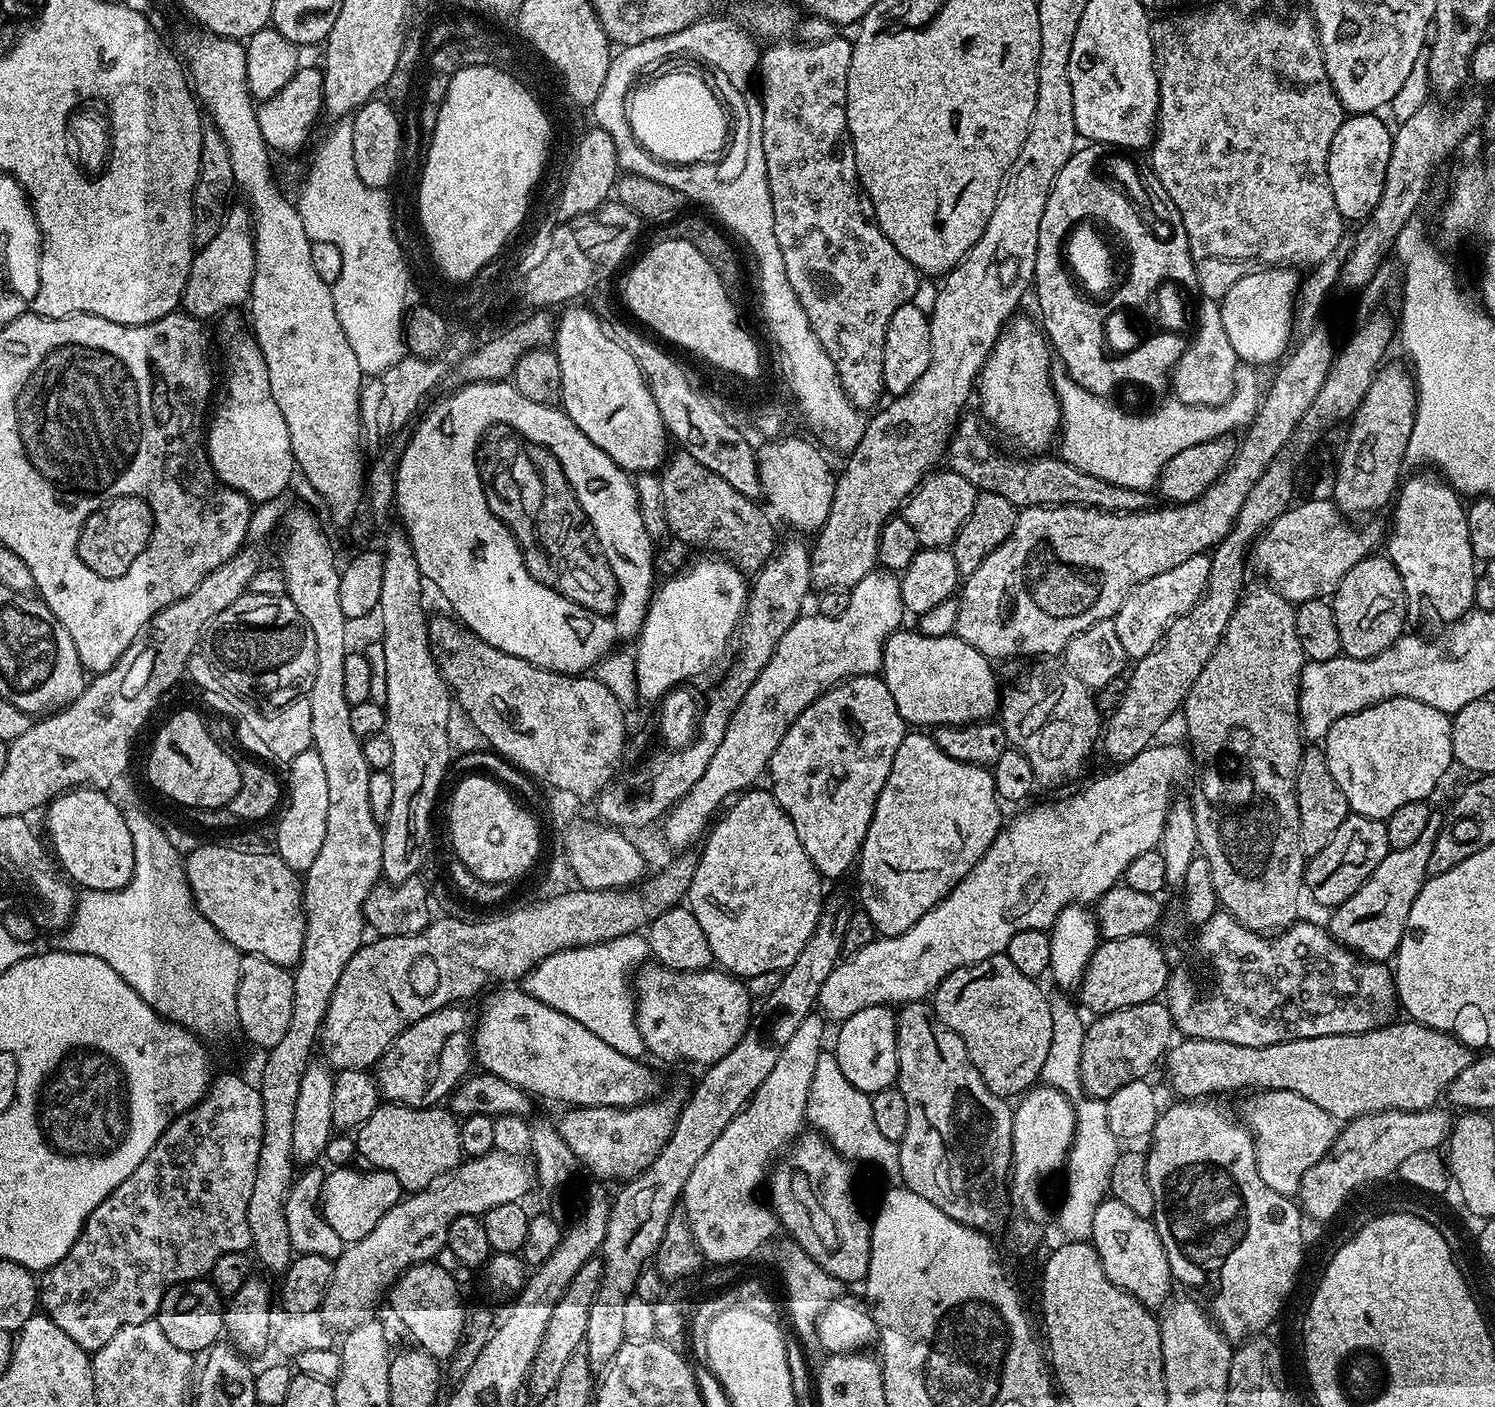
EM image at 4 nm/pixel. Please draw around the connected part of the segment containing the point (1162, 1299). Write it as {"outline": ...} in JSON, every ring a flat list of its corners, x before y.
{"outline":[[1105,1198,1094,1210,1090,1243,1100,1256,1106,1278,1110,1278,1114,1286,1129,1292,1153,1310,1163,1309,1169,1303,1174,1277,1162,1238,1158,1238,1158,1230,1149,1217,1134,1214,1134,1210,1122,1206,1122,1202]]}

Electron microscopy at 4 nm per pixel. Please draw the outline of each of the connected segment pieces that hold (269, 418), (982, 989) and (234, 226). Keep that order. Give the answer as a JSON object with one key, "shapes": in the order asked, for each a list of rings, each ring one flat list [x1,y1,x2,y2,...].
{"shapes":[[[244,332,234,333,228,344,228,381,224,384,224,397,220,401,217,399,214,404,214,411,206,428,206,447,208,461,212,463,217,478,226,487,241,492,247,500,261,504,289,491,288,483,297,467,290,446,290,430,286,430,286,418,282,418,282,410,278,410,278,402,274,402,270,394,270,374,266,370,266,358,262,358,262,350,255,336]],[[1007,954,999,956,991,956,977,964,971,964,965,968,954,970,948,977,936,988,930,997,930,1003,936,1010,936,1017,943,1022,950,1030,954,1030,954,1034,958,1034,958,1038,962,1038,962,1042,968,1051,970,1062,974,1062,974,1066,978,1070,978,1074,982,1074,982,1082,986,1082,986,1086,994,1094,1005,1098,1016,1098,1021,1094,1029,1091,1040,1080,1040,1071,1043,1064,1046,1063,1046,1054,1050,1054,1050,1037,1054,1034,1054,1022,1050,1018,1050,1006,1045,989,1040,989,1035,979,1026,974,1022,974,1022,970,1018,970,1014,966,1014,962,1010,962]],[[229,207,222,230,218,230,218,234,193,255,184,287,183,311,201,322,208,322,219,312,228,312,239,304,247,305,252,295,255,265,256,238,249,209]]]}

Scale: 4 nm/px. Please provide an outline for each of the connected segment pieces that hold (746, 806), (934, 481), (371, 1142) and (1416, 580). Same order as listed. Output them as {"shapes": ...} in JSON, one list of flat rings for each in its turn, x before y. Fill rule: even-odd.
{"shapes":[[[745,791,731,805,733,808,729,807,711,825,703,841,704,849,699,849,694,878,686,897,687,907,692,909,694,918,698,918,706,933,706,942,710,942,713,961,737,978,751,978,767,972,783,973,798,954,802,954,806,942,810,942,810,934,814,934,826,903,825,881,814,862,810,862,810,854,806,854,802,846,798,830,794,830,794,822,790,822,771,791,756,791]],[[936,470,925,476,920,487,902,505,903,518,910,522,921,548,947,549,958,534,962,522,970,518,970,510,974,510,978,489,966,482,962,474,951,470,940,471]],[[381,1103,380,1107,374,1110,374,1114,370,1114,370,1118,366,1118,366,1122,359,1125,354,1139,359,1159,364,1159,368,1163,365,1165,373,1169,388,1171,397,1178,403,1191,408,1194,421,1192,433,1182,453,1172,462,1163,460,1126,457,1117,444,1106,408,1108,405,1104]],[[1412,476,1407,480,1408,477,1399,485,1391,509,1393,528,1386,536,1386,555,1402,578,1409,609,1432,611,1444,626,1451,626,1473,611,1476,603,1478,561,1470,550,1466,504,1456,489,1443,479]]]}

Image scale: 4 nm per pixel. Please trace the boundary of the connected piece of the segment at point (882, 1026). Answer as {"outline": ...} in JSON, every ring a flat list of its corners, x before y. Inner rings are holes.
{"outline":[[887,1004,866,1006,858,1014,839,1021,834,1051,842,1074,846,1074,850,1086,866,1093,886,1090,897,1083,900,1074,898,1042,896,1041,897,1013]]}

